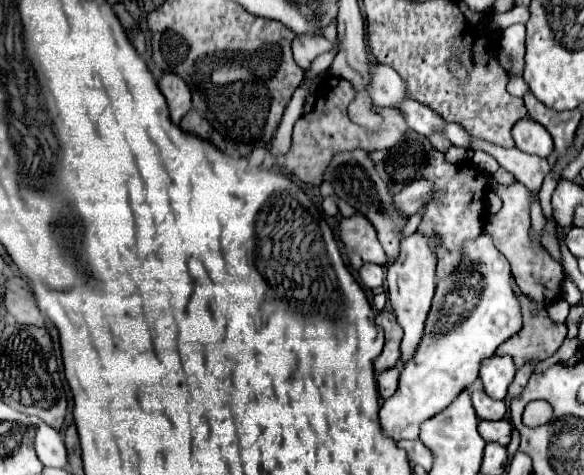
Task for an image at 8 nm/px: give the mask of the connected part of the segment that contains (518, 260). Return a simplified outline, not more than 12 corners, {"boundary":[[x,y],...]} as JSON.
{"boundary":[[497,184],[485,230],[533,310],[563,296],[563,266],[531,238],[537,194]]}

